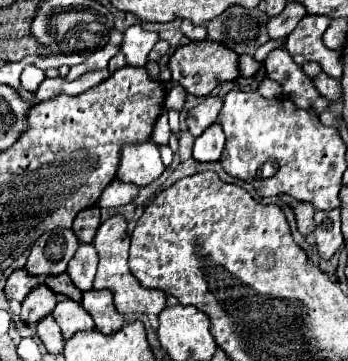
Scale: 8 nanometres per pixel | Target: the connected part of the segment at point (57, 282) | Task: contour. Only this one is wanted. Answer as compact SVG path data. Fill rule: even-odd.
M64 272L64 274L56 274L56 276L48 276L48 278L44 280L44 284L46 284L48 288L52 288L54 292L60 292L60 294L68 296L70 300L80 302L80 298L82 298L82 292L72 284L72 280L70 280L70 276L68 276L66 272Z

